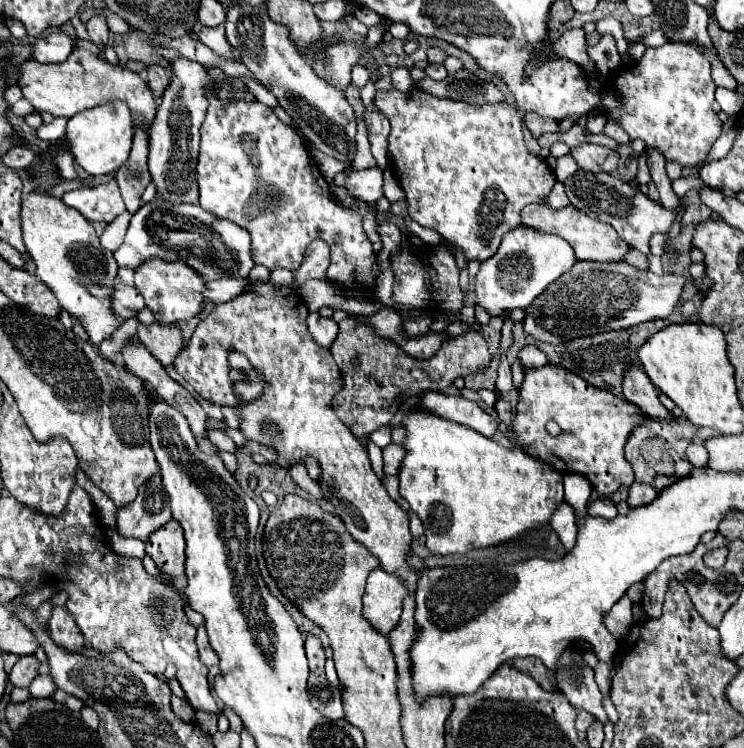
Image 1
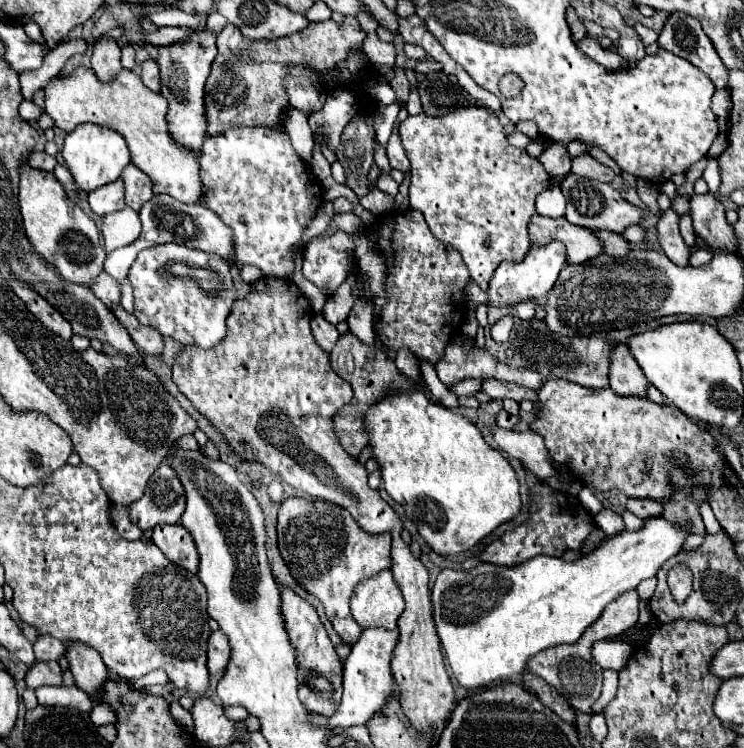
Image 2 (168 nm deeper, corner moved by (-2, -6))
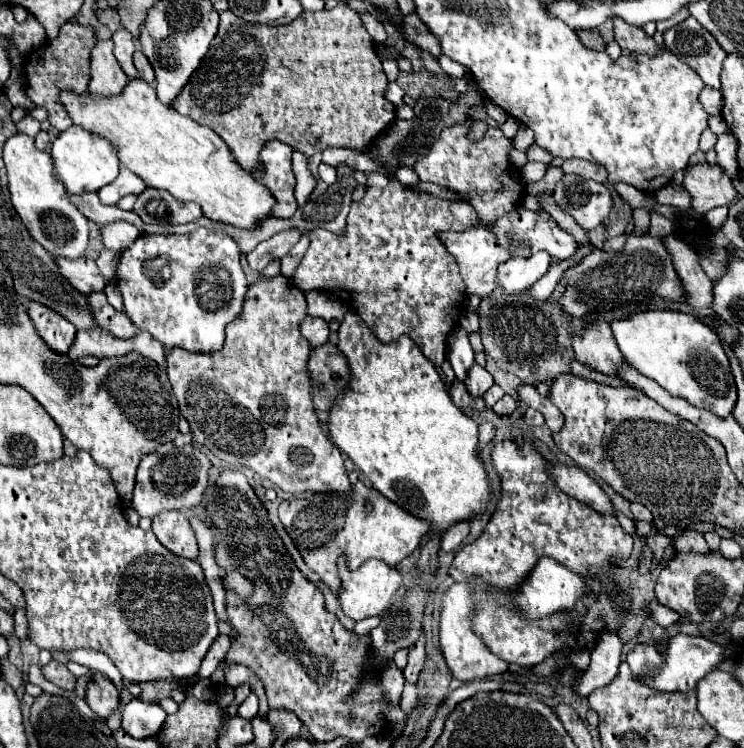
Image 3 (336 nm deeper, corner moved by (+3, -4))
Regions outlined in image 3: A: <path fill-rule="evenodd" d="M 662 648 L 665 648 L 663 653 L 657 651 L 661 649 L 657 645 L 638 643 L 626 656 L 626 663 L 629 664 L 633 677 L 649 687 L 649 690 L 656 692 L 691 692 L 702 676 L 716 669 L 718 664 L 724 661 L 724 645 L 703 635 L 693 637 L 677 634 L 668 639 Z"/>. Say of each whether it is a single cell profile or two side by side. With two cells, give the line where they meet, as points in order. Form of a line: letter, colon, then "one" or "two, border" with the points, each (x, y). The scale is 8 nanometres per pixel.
A: one

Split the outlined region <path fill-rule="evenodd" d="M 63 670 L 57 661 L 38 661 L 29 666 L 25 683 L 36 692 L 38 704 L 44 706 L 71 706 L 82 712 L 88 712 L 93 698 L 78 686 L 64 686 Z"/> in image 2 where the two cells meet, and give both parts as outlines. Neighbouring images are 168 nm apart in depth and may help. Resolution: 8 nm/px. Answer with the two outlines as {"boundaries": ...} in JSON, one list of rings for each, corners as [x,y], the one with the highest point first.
{"boundaries":[[[[38,661],[29,666],[25,683],[29,689],[41,686],[57,686],[63,683],[63,670],[57,661]]],[[[41,686],[35,689],[38,704],[44,706],[71,706],[82,712],[88,712],[93,705],[93,698],[78,686]]]]}

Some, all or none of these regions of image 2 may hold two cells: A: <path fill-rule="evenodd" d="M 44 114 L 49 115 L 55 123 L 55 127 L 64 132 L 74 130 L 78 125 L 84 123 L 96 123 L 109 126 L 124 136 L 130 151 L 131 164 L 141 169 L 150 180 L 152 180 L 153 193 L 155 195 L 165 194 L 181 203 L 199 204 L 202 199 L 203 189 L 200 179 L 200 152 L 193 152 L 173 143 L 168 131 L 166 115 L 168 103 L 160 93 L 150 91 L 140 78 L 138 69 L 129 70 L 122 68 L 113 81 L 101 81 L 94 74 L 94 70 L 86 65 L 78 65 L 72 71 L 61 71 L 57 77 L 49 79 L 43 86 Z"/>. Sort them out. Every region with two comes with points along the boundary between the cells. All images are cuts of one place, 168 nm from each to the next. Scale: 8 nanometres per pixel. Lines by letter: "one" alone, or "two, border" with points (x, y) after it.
A: one

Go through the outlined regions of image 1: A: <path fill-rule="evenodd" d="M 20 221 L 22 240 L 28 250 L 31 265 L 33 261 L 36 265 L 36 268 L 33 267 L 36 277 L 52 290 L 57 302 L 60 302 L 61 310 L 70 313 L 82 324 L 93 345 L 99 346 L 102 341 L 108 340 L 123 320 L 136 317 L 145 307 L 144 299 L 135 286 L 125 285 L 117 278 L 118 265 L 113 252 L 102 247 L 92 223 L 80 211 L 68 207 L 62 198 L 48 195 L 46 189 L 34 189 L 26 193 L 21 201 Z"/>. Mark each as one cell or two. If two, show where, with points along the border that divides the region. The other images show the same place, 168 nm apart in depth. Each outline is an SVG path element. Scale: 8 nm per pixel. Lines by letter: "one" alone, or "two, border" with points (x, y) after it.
A: two, border (117, 278), (114, 281), (113, 290), (110, 295), (110, 303), (112, 310), (122, 320)

